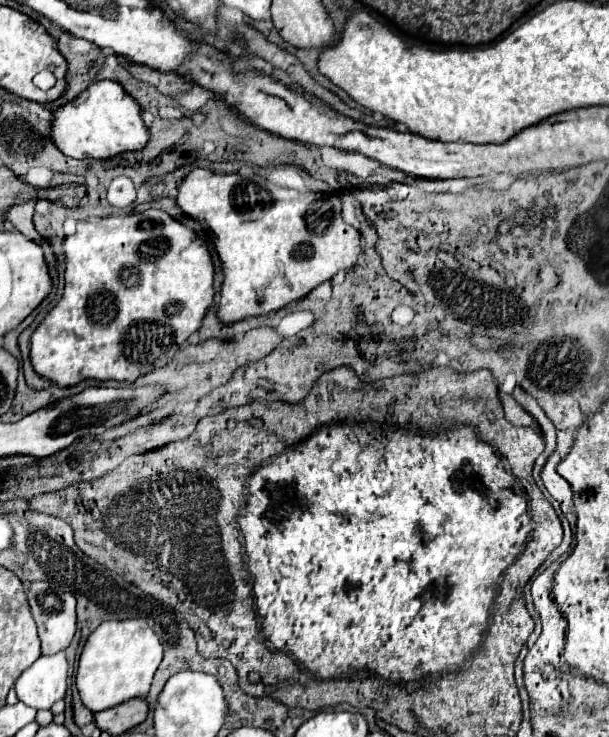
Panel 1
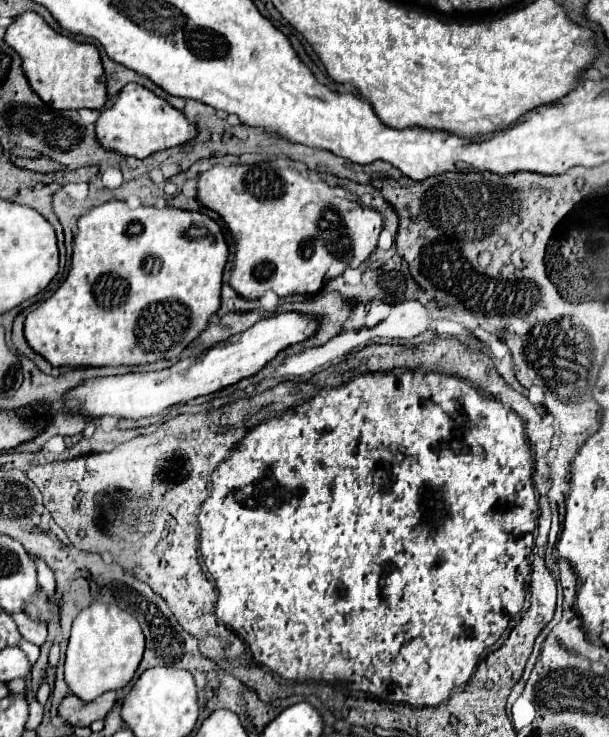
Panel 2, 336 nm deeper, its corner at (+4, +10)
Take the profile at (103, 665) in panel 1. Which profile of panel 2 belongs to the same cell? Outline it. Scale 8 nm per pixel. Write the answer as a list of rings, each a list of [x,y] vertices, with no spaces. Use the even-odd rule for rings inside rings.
[[[96,602],[84,608],[72,624],[66,648],[66,684],[84,702],[98,698],[104,692],[120,690],[132,680],[142,660],[142,652],[144,634],[136,618],[116,604]]]

